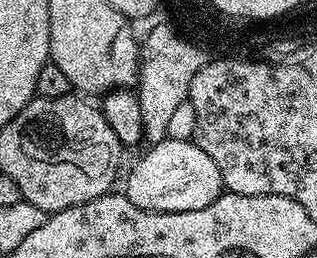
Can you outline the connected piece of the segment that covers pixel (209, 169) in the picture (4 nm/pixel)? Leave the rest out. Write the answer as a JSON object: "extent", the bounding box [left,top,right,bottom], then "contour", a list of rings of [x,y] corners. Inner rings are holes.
{"extent":[126,139,225,211],"contour":[[[164,139],[147,148],[149,151],[137,161],[128,175],[128,188],[126,194],[134,206],[143,211],[189,211],[202,209],[210,205],[225,190],[222,173],[214,160],[193,140],[178,141],[177,139]]]}

